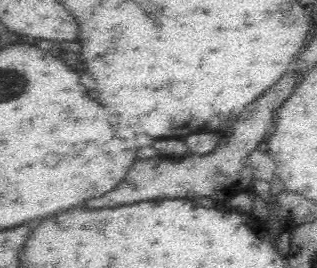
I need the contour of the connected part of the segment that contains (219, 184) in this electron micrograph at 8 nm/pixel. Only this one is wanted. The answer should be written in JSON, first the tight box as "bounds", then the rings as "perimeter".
{"bounds":[82,72,300,210],"perimeter":[[[288,72],[276,86],[268,88],[268,92],[258,98],[258,102],[250,104],[250,108],[242,112],[242,116],[236,120],[234,126],[230,126],[212,152],[200,156],[186,156],[180,160],[150,158],[150,160],[136,162],[128,172],[128,176],[112,192],[94,200],[86,200],[82,208],[96,210],[96,208],[134,204],[142,200],[154,200],[154,198],[194,198],[196,200],[202,196],[216,202],[228,200],[236,194],[248,191],[253,178],[249,152],[257,146],[264,146],[275,121],[274,110],[294,92],[298,82],[300,82],[300,76]]]}

